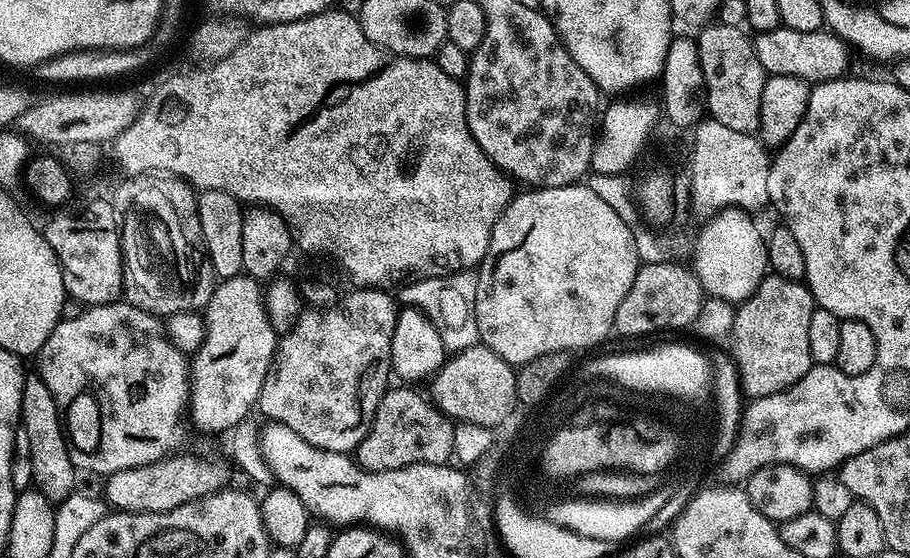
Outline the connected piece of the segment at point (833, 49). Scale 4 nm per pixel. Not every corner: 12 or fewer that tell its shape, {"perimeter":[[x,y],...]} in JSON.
{"perimeter":[[781,26],[754,47],[768,76],[845,75],[849,49],[828,30]]}

